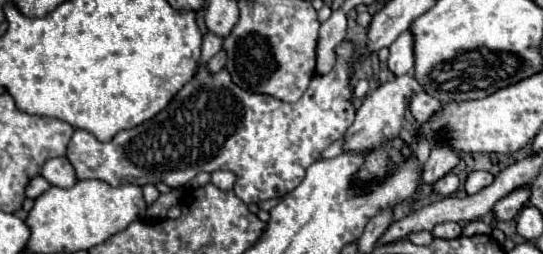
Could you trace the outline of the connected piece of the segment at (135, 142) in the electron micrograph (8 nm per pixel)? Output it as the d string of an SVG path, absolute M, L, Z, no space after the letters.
M343 41L337 47L335 67L325 75L315 75L311 79L309 89L295 103L283 103L269 95L247 93L231 81L227 71L209 75L207 67L201 65L195 77L151 121L145 121L143 125L127 131L119 131L107 143L97 141L89 131L77 129L67 145L67 159L73 165L77 179L99 179L109 183L111 187L129 181L139 183L143 179L145 183L163 181L169 187L183 187L199 171L213 173L217 169L227 169L237 175L235 195L245 203L261 203L267 199L283 197L301 183L307 167L319 159L321 151L333 141L341 139L345 129L353 123L355 109L351 105L353 91L349 87L349 75L353 73L351 57L353 57L353 45L349 41Z

